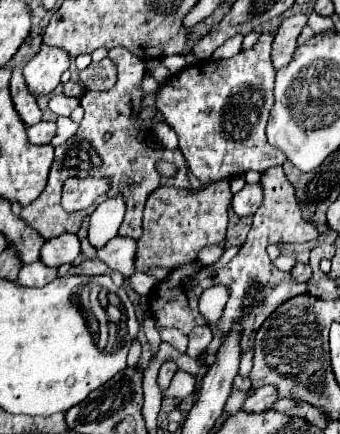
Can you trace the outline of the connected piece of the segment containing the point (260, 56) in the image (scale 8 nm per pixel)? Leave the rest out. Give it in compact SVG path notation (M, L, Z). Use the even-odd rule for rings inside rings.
M260 33L260 39L254 43L254 47L240 51L232 59L222 61L198 61L198 65L188 65L182 69L182 73L172 75L158 97L158 111L166 117L168 125L176 131L180 139L180 151L184 153L190 171L200 179L200 183L218 181L222 177L236 177L246 173L248 169L254 169L258 173L264 173L268 167L282 165L286 161L284 153L272 147L266 141L266 121L268 113L274 103L272 87L274 87L274 75L276 69L270 61L270 45L272 35Z

